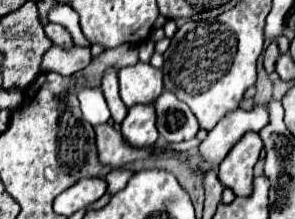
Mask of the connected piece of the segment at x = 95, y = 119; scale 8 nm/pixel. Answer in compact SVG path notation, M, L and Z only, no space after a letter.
M81 88L77 92L77 98L79 98L79 104L81 104L81 112L83 112L83 118L91 124L91 126L99 126L99 124L105 124L109 120L109 108L107 108L107 102L101 94L99 88Z

